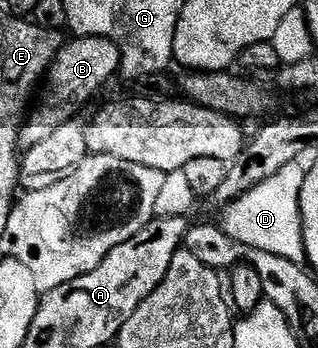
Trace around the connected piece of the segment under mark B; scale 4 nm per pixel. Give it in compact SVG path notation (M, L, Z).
M81 37L73 39L70 43L62 44L57 58L49 66L47 84L44 86L45 94L41 97L41 106L34 108L28 114L27 120L21 127L22 150L35 147L35 143L43 143L43 139L51 136L60 125L66 125L68 121L78 116L77 112L88 103L89 99L109 80L119 73L119 50L113 41L106 37Z

